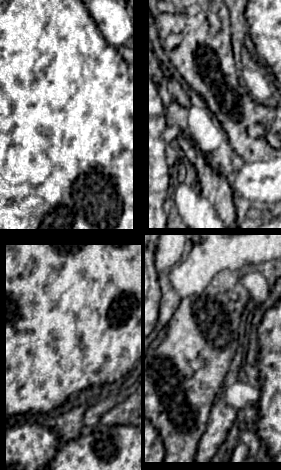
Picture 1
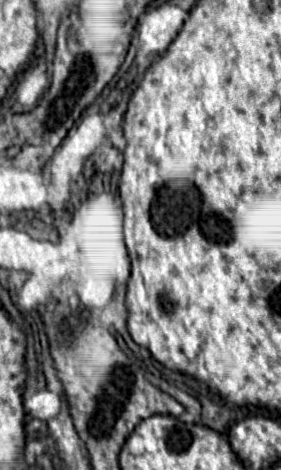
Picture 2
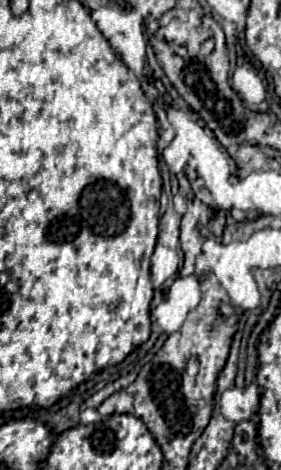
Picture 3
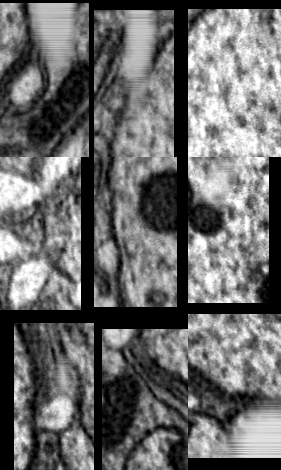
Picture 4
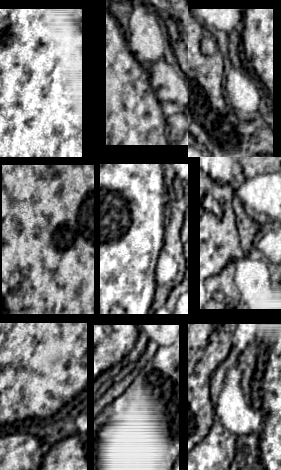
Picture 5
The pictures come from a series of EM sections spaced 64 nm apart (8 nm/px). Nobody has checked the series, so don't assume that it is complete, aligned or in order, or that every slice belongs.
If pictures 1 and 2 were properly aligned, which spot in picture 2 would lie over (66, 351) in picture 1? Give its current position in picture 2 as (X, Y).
(220, 342)

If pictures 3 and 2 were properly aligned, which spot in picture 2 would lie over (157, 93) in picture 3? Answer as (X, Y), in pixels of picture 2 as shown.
(123, 93)

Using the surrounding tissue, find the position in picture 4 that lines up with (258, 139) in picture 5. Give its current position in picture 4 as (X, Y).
(9, 132)

